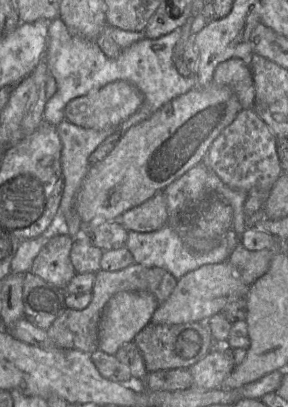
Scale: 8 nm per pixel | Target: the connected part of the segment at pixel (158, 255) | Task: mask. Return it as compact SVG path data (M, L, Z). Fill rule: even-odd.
M168 225L152 232L135 232L128 230L126 248L133 255L136 263L146 267L163 268L170 272L177 280L186 273L195 270L204 264L223 262L228 260L229 257L229 249L227 247L225 235L210 251L195 253L183 243L180 235Z

